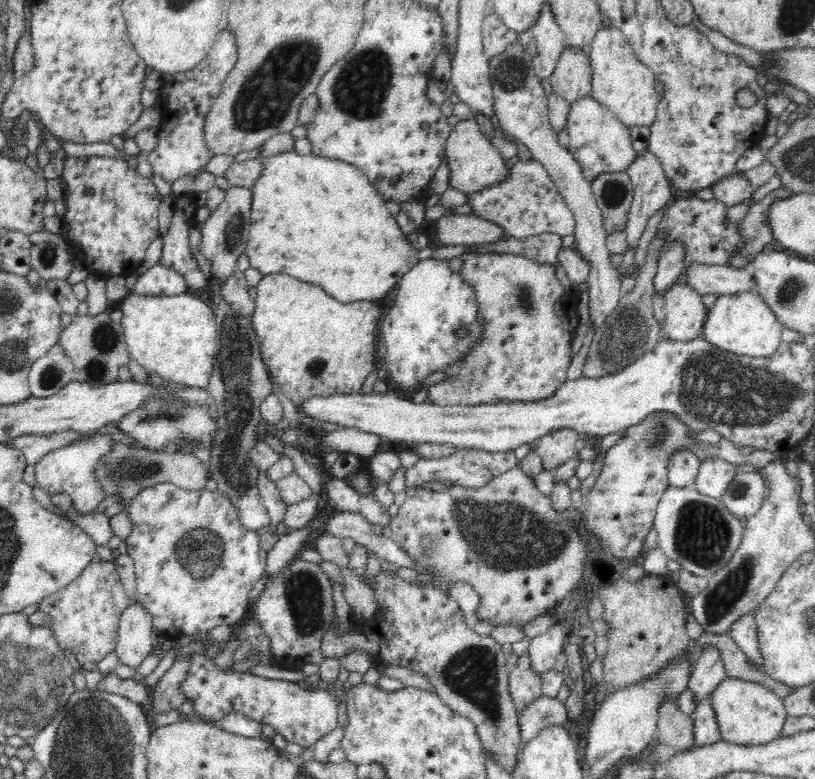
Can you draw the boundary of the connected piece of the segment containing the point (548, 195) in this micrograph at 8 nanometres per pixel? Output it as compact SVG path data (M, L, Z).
M536 159L514 161L506 181L468 195L467 204L472 207L472 216L494 222L516 239L552 232L560 237L575 231L574 214L568 209L555 183L551 180L542 163Z

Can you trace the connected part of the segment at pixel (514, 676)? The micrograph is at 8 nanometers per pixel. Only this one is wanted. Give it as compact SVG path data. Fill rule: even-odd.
M527 653L519 656L516 669L509 674L509 690L518 714L528 708L534 700L543 697L541 676L531 666L531 659Z

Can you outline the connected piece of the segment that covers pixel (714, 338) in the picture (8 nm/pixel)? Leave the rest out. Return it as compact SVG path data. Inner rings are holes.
M746 291L718 296L708 309L702 337L710 344L732 354L768 357L778 350L783 330L776 314L772 313L758 292Z

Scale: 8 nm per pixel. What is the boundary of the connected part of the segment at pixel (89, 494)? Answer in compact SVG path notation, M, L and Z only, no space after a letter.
M98 431L92 437L72 441L67 447L51 450L36 464L35 480L44 491L52 494L66 493L72 498L76 514L96 513L98 504L105 499L102 485L96 481L94 470L101 459L112 450L113 438L106 431Z

